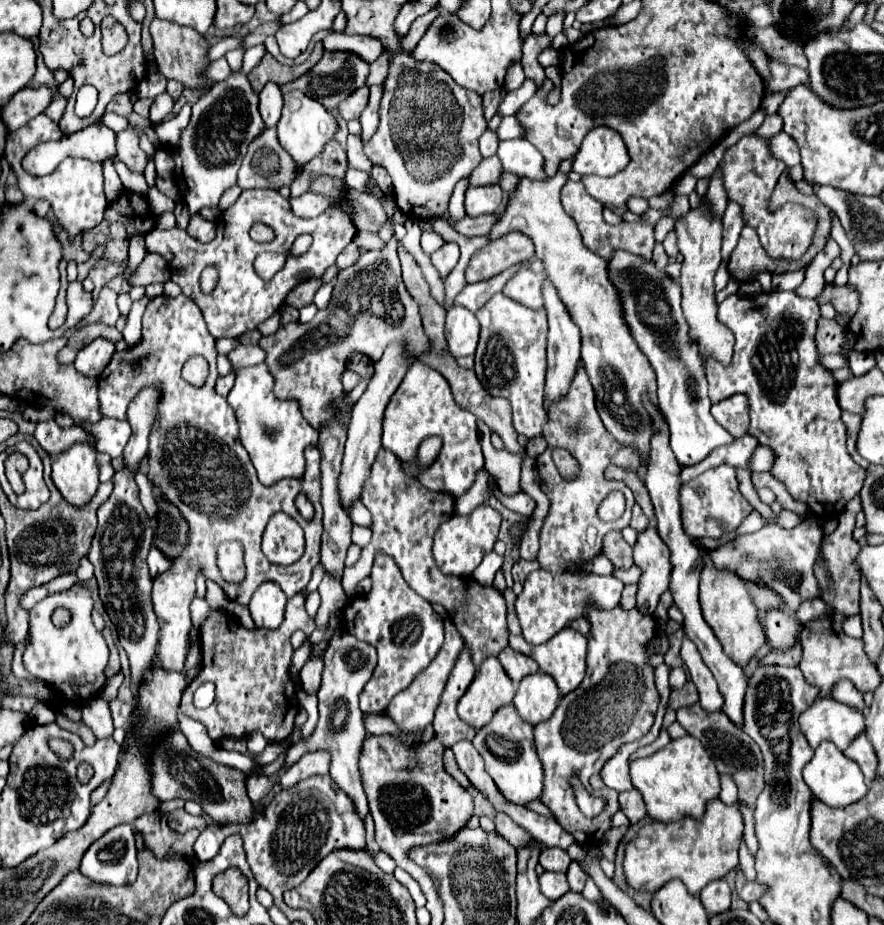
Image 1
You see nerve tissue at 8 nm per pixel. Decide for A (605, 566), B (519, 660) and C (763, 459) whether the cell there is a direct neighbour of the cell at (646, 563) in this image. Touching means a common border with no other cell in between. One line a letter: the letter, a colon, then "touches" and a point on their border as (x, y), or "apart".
A: apart
B: apart
C: apart

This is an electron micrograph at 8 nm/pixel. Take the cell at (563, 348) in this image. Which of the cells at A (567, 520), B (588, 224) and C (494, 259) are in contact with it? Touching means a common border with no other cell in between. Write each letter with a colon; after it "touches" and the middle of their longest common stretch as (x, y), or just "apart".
A: touches (568, 388)
B: apart
C: apart

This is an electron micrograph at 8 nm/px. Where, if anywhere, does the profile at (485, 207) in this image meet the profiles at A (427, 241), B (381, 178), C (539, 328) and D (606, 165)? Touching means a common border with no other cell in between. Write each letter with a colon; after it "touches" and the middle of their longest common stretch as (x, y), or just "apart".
A: apart
B: apart
C: apart
D: apart

